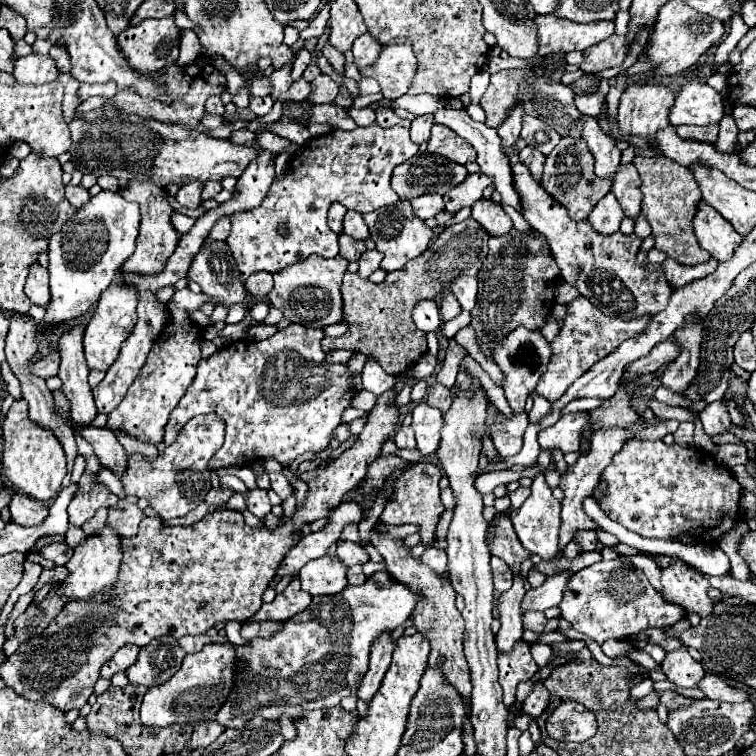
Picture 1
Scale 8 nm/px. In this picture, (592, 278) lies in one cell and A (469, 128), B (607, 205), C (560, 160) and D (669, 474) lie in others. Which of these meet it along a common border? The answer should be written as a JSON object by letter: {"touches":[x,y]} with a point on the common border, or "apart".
{"A":{"touches":[510,169]},"B":{"touches":[598,231]},"C":{"touches":[560,203]},"D":"apart"}

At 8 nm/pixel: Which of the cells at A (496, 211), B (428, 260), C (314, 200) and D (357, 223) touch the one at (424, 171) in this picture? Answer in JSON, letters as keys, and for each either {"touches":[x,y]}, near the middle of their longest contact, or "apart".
{"A":"apart","B":"apart","C":{"touches":[393,172]},"D":"apart"}

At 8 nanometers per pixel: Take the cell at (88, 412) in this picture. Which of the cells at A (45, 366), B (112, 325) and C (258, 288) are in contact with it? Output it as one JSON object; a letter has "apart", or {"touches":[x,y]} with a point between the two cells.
{"A":{"touches":[59,361]},"B":{"touches":[84,350]},"C":"apart"}

